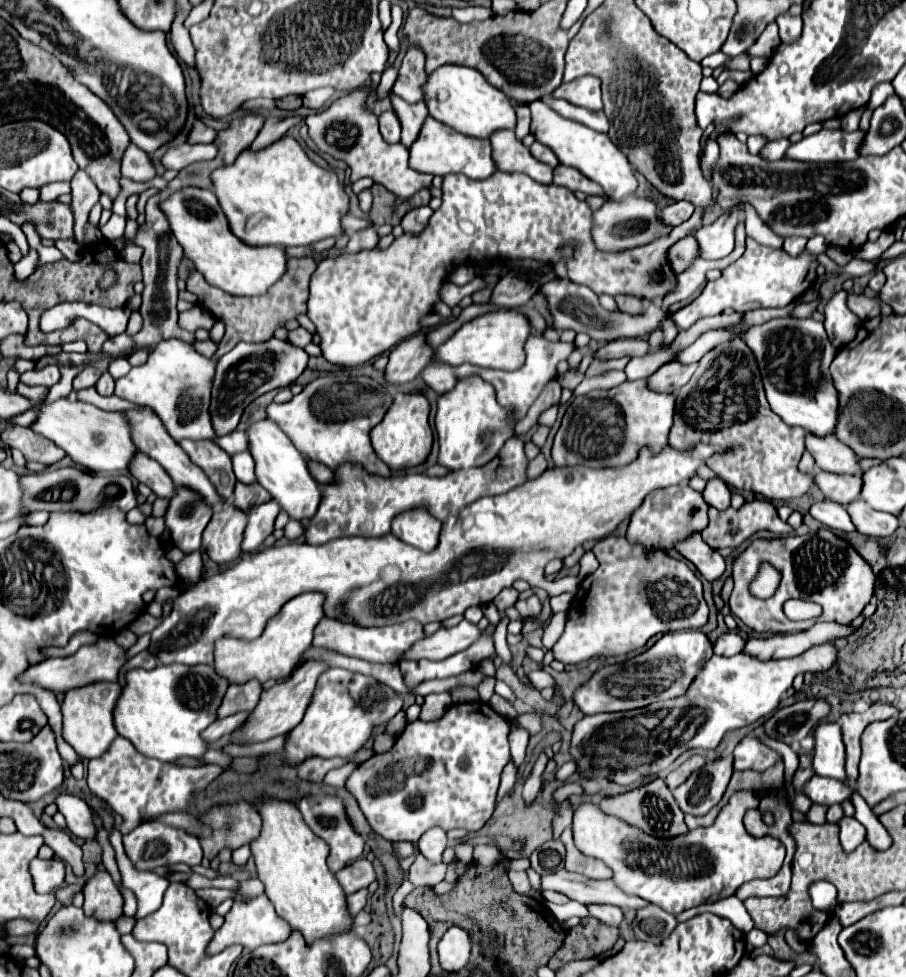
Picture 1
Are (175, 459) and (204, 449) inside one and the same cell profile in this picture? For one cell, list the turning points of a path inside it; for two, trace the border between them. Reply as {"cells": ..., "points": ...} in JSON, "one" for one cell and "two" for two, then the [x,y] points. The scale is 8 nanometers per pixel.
{"cells":"two","points":[[179,443],[179,446],[186,452],[188,459],[191,459],[191,462],[196,467],[204,470],[205,476],[211,481],[212,487],[215,488]]}

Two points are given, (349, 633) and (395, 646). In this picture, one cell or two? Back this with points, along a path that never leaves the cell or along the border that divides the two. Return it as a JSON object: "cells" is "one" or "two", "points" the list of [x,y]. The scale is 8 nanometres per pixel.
{"cells":"one","points":[[356,630]]}

